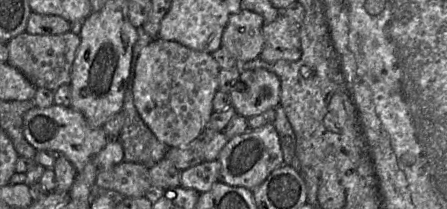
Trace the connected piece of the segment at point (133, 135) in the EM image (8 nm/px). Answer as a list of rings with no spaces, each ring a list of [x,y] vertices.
[[[142,27],[136,29],[138,39],[133,47],[129,81],[122,108],[125,124],[118,140],[123,146],[125,162],[139,163],[150,169],[166,158],[169,147],[148,128],[134,104],[133,85],[137,61],[141,51],[154,40],[146,34]]]

